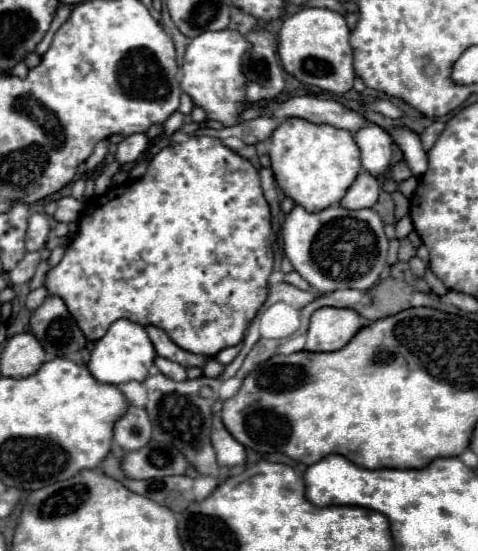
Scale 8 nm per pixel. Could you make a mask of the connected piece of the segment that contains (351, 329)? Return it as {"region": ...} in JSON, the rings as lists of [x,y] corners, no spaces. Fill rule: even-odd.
{"region":[[[321,307],[311,315],[305,349],[307,351],[343,349],[363,327],[365,327],[365,321],[355,309]]]}

